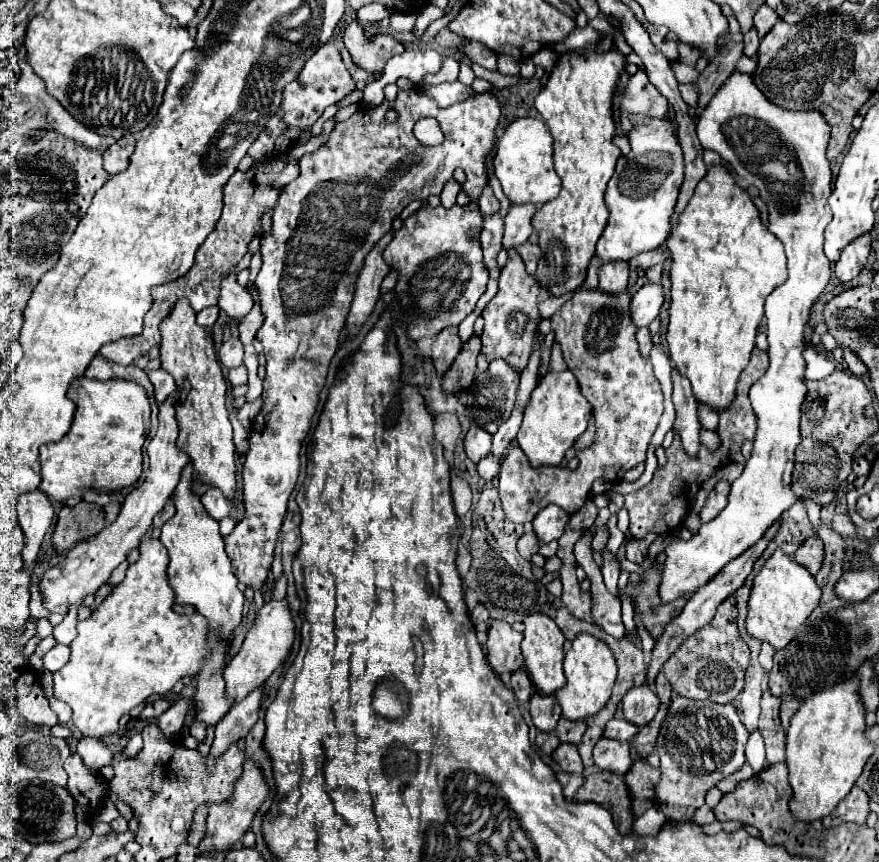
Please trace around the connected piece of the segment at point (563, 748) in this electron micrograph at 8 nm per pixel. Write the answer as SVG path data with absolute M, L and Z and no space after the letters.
M569 743L559 745L553 751L553 759L559 763L559 767L565 773L581 773L583 771L583 763L581 763L581 757L579 757L575 745L569 745Z

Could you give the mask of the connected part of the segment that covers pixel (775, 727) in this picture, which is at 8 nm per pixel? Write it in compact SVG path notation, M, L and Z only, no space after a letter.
M769 689L763 691L761 697L761 715L759 715L759 731L765 739L767 761L769 763L783 763L785 761L785 729L779 721L779 697L771 695Z

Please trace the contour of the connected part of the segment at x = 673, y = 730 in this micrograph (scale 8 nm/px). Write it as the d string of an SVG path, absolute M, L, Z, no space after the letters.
M671 695L671 705L661 723L655 745L661 759L661 777L655 785L657 805L669 821L691 819L705 803L707 791L743 767L747 737L749 731L743 727L735 705Z

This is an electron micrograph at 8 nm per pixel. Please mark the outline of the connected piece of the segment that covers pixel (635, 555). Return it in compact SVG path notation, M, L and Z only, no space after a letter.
M649 533L649 537L643 537L643 541L635 541L635 537L631 537L625 545L627 559L633 563L641 563L647 557L647 549L653 543L653 539L655 539L655 533Z

